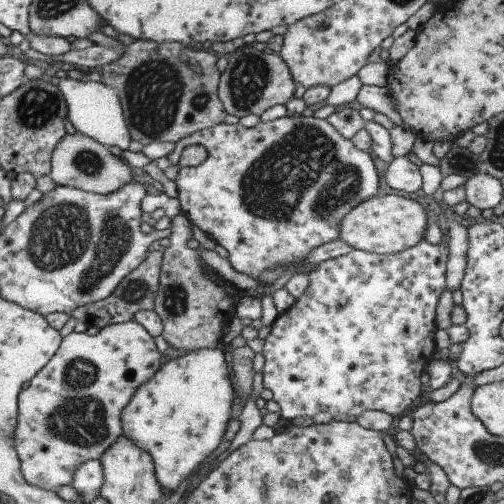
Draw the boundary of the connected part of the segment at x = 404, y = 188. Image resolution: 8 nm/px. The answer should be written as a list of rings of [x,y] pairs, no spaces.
[[[406,156],[391,160],[385,168],[385,182],[399,192],[413,194],[422,185],[422,178],[418,166],[411,163]]]

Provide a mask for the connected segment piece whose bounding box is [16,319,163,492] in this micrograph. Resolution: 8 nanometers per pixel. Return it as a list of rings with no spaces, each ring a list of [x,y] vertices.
[[[133,319],[124,323],[117,323],[114,325],[107,325],[100,329],[96,335],[89,335],[86,333],[69,333],[62,340],[62,346],[59,347],[57,354],[51,359],[45,368],[39,371],[37,376],[31,381],[31,384],[23,389],[19,395],[20,415],[18,428],[16,432],[16,449],[22,460],[22,473],[24,477],[32,484],[48,491],[57,492],[59,487],[65,487],[73,482],[73,476],[78,468],[89,462],[89,460],[100,459],[114,446],[115,441],[124,434],[124,424],[122,421],[122,414],[125,407],[134,399],[135,393],[146,383],[149,382],[161,368],[161,351],[158,349],[156,338],[151,336],[151,333],[139,321]]]

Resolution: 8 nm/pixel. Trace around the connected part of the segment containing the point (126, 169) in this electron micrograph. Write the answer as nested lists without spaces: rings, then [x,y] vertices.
[[[75,131],[66,134],[55,148],[52,156],[52,171],[49,175],[57,186],[80,188],[83,191],[108,195],[123,188],[133,180],[133,170],[121,156],[115,156],[107,145]]]

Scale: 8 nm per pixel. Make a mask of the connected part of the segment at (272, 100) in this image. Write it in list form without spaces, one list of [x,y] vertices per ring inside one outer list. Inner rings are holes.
[[[242,46],[241,50],[229,56],[228,60],[220,84],[220,97],[229,114],[239,119],[249,115],[261,116],[275,104],[286,105],[294,98],[296,80],[280,53],[259,51],[255,46]]]

